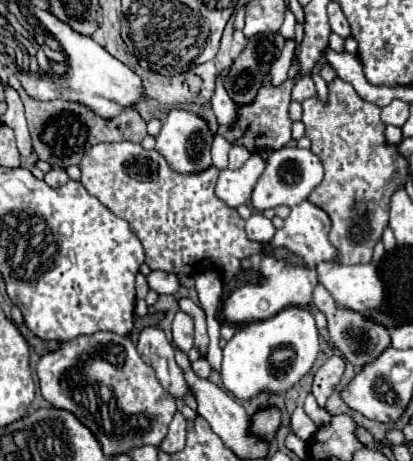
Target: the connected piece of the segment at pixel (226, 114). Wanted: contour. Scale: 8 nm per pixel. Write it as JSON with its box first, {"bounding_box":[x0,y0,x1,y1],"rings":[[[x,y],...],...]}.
{"bounding_box":[211,76,235,124],"rings":[[[217,76],[215,92],[213,92],[213,98],[211,98],[211,106],[213,106],[213,112],[215,112],[219,124],[235,120],[235,104],[229,98],[229,94],[225,92],[222,76]]]}

